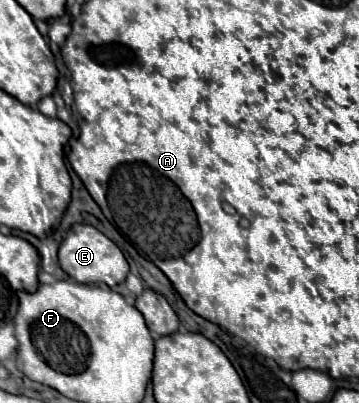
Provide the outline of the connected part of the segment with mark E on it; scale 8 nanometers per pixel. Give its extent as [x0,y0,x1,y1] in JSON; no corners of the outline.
[59,224,129,286]

